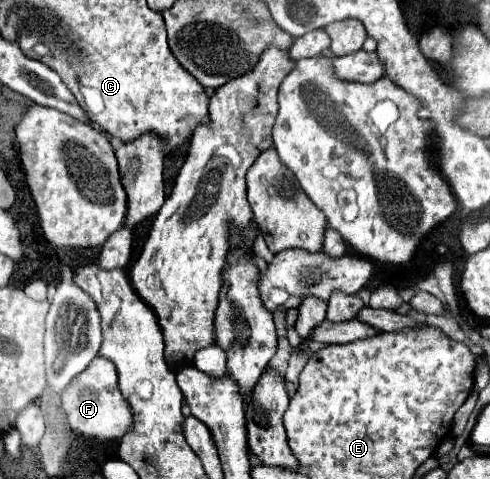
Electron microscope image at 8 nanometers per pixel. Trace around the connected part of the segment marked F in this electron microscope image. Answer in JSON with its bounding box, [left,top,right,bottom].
[61,357,133,441]

